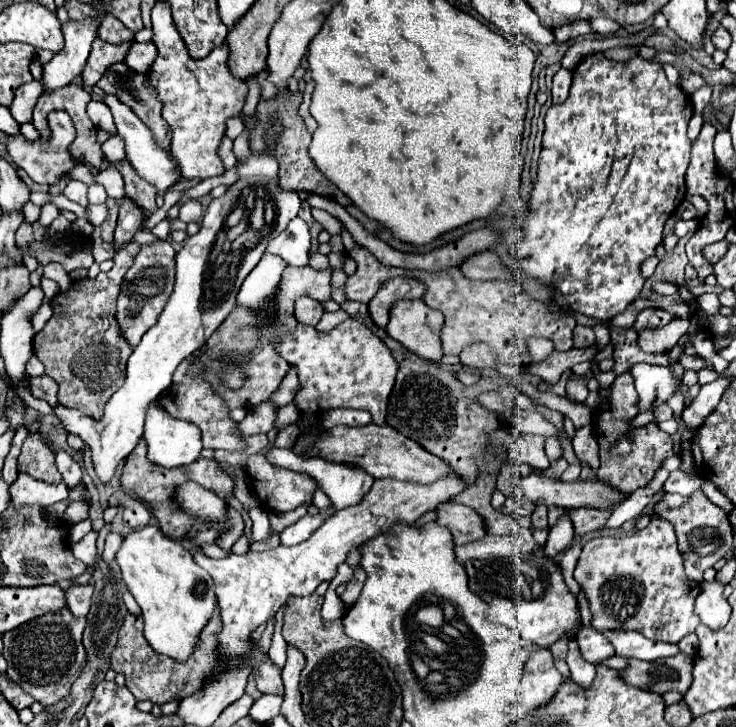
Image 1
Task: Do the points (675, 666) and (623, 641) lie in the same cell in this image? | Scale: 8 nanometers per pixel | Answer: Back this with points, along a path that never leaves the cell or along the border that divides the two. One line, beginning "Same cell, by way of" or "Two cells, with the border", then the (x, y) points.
Two cells, with the border (628, 659), (638, 658), (639, 660), (644, 661), (655, 661), (663, 658), (670, 658), (671, 656), (676, 656), (680, 652)

